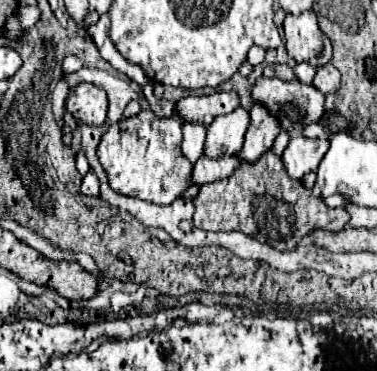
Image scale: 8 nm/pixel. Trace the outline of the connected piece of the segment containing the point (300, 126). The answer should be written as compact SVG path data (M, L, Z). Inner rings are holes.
M260 76L250 88L250 96L252 96L254 102L262 104L272 116L276 114L282 130L288 132L292 138L298 136L304 130L304 126L308 126L312 122L318 122L324 114L324 94L320 90L314 90L314 86L306 86L298 80L284 82L280 78Z

